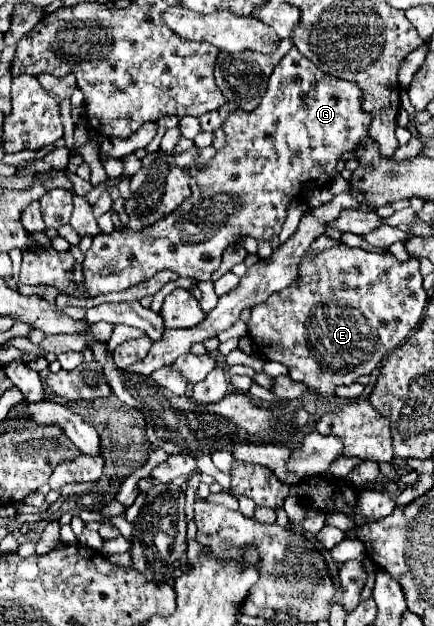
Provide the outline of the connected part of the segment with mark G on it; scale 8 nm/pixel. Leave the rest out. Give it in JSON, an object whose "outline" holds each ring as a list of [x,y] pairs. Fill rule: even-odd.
{"outline":[[[292,49],[274,67],[260,105],[254,111],[234,109],[222,123],[226,133],[224,149],[216,151],[214,159],[204,165],[200,159],[196,159],[190,167],[186,167],[190,175],[190,197],[184,201],[184,205],[180,205],[180,209],[176,209],[176,213],[170,213],[146,233],[132,233],[128,229],[126,233],[112,231],[94,237],[82,265],[84,293],[88,297],[96,297],[102,293],[124,291],[150,279],[162,269],[170,269],[180,277],[208,281],[212,271],[220,265],[222,253],[228,245],[234,245],[244,237],[270,241],[272,235],[278,235],[282,229],[290,199],[300,199],[306,187],[328,185],[338,175],[336,165],[340,157],[348,151],[356,151],[368,135],[372,115],[362,109],[362,101],[364,93],[356,83],[320,73],[312,61],[308,61],[300,51]]]}

